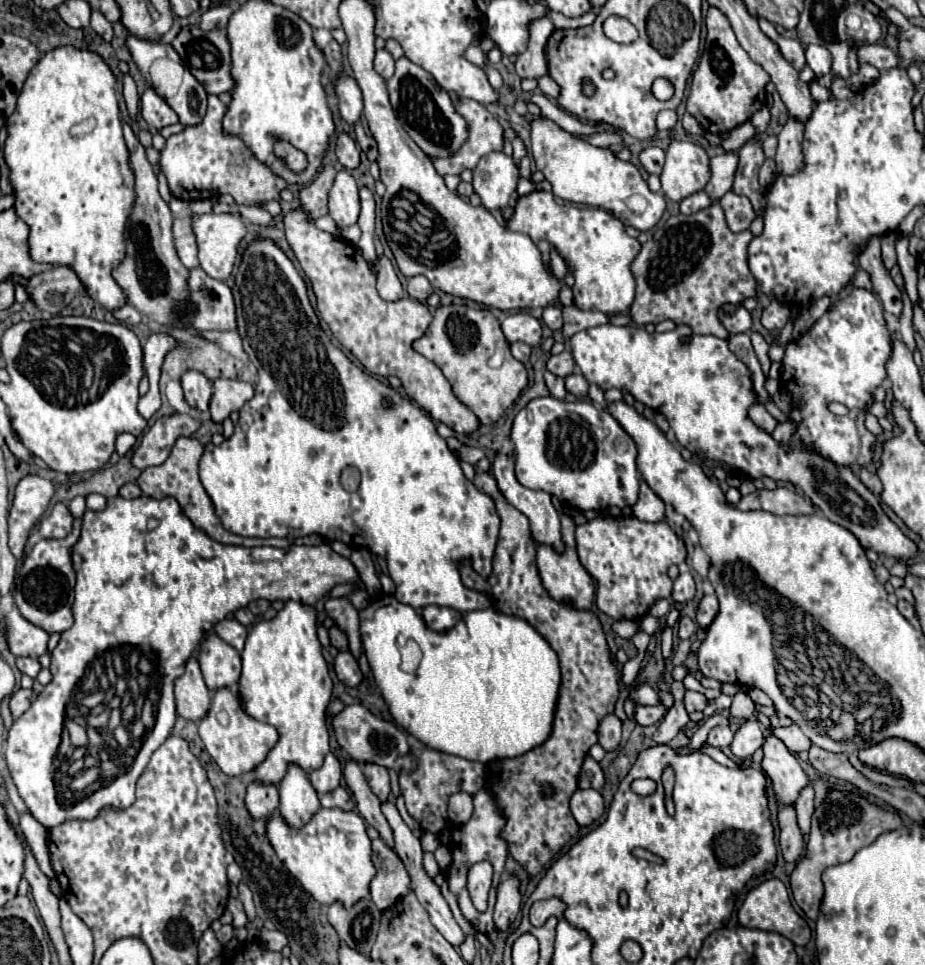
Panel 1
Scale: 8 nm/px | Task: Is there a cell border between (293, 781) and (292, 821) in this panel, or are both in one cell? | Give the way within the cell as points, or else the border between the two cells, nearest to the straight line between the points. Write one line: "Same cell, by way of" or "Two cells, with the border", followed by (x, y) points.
Same cell, by way of (291, 816)

